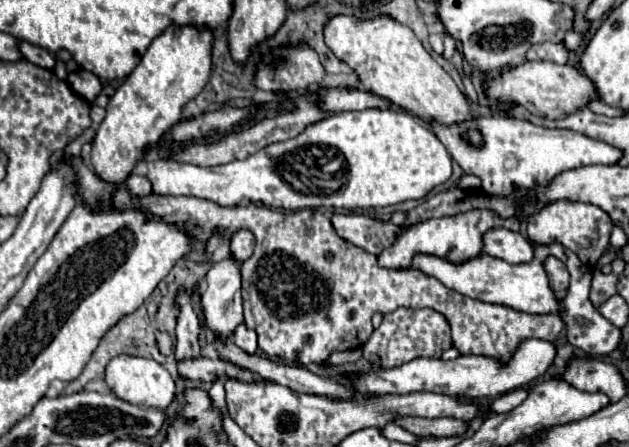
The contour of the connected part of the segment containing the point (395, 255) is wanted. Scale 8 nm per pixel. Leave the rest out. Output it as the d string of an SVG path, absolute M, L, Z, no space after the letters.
M472 210L472 212L450 216L450 218L432 218L432 220L420 222L416 226L410 226L404 234L400 234L396 238L396 242L378 256L378 264L384 268L392 268L392 270L410 268L412 258L416 254L432 254L432 256L438 256L438 258L444 258L444 260L456 262L456 264L468 262L482 254L484 232L488 232L492 228L506 228L506 230L518 232L518 226L520 226L518 218L502 220L502 218L496 218L496 214L492 214L490 210Z

